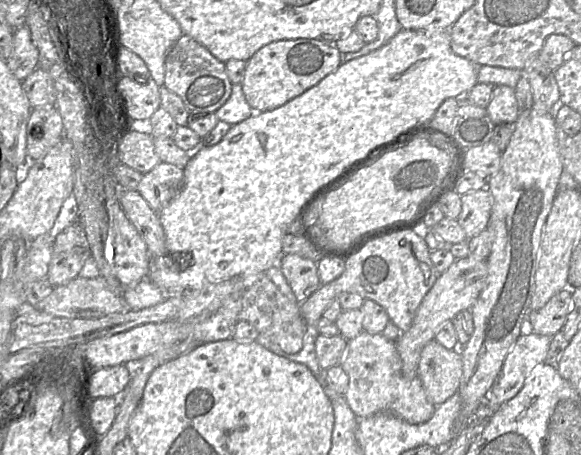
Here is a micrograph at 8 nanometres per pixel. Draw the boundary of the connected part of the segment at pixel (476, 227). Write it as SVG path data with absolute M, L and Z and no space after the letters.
M487 188L470 191L460 196L462 210L457 218L467 239L481 233L488 226L493 198Z

